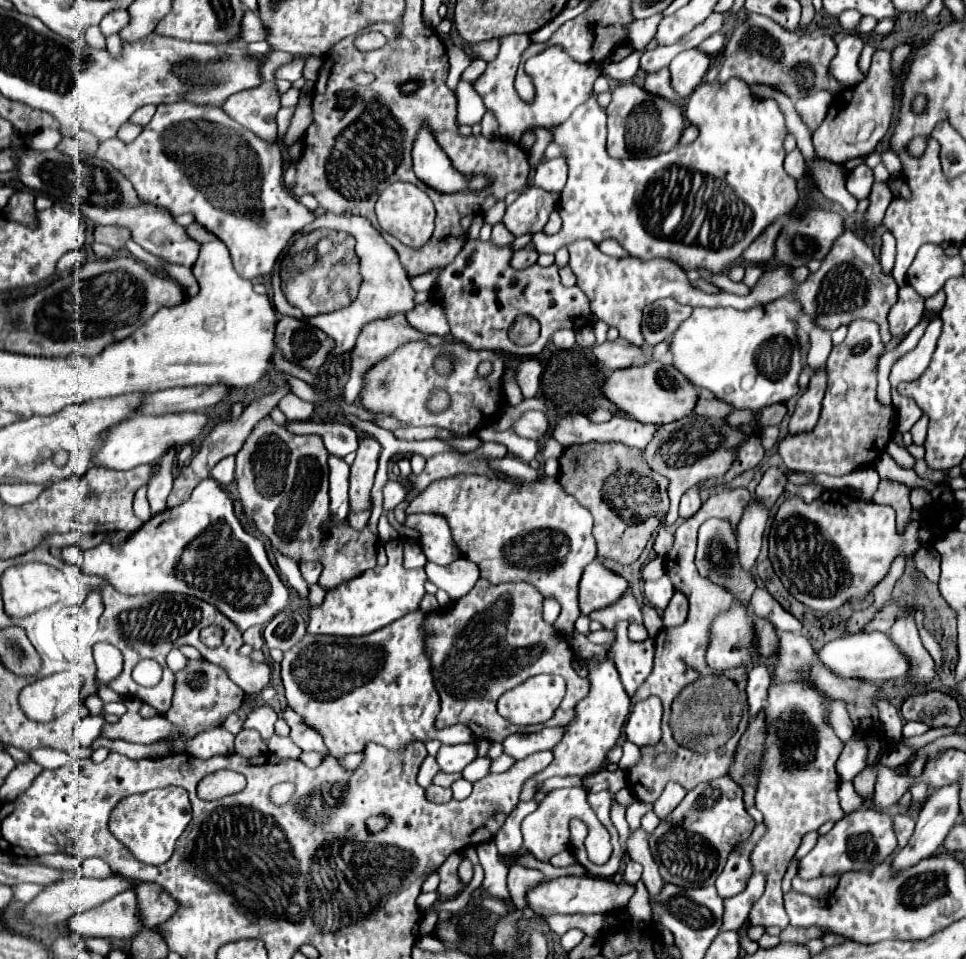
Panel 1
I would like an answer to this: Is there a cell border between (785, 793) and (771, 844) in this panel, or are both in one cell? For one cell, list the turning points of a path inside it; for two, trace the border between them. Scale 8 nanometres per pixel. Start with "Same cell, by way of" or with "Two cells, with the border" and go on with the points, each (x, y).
Same cell, by way of (775, 819)

